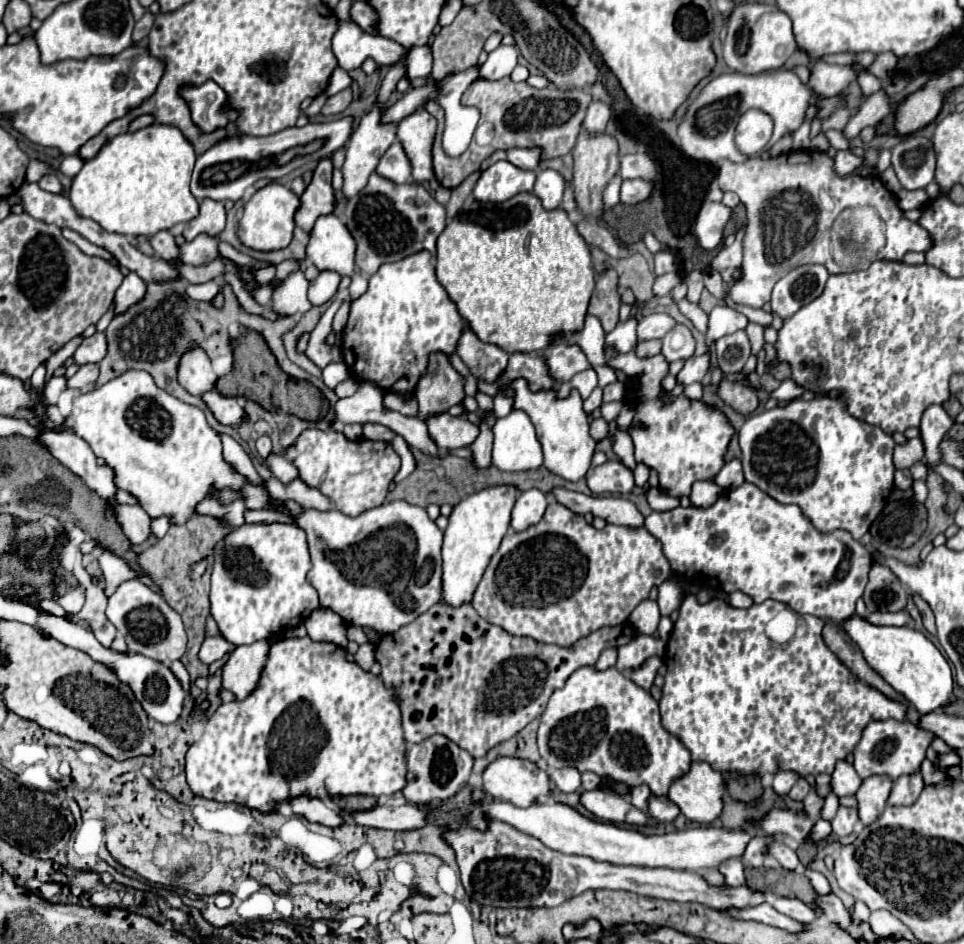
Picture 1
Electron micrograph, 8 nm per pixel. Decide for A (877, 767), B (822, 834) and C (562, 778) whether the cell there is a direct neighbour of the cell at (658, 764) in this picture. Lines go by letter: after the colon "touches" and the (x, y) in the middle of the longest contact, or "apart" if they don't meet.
A: apart
B: apart
C: touches (565, 767)

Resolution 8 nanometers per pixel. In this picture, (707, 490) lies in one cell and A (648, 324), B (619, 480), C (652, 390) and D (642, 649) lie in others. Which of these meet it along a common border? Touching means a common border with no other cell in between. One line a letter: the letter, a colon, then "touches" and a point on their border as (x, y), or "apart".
A: apart
B: apart
C: touches (697, 481)
D: apart

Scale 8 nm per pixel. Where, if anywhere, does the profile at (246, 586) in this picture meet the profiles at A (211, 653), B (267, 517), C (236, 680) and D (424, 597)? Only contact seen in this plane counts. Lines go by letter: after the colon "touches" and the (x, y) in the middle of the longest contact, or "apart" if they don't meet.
A: touches (228, 640)
B: touches (271, 523)
C: touches (254, 642)
D: touches (311, 564)

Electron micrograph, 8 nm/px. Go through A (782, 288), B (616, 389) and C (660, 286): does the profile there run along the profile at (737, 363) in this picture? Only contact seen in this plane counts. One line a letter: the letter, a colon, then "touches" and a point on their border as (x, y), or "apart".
A: apart
B: apart
C: apart

